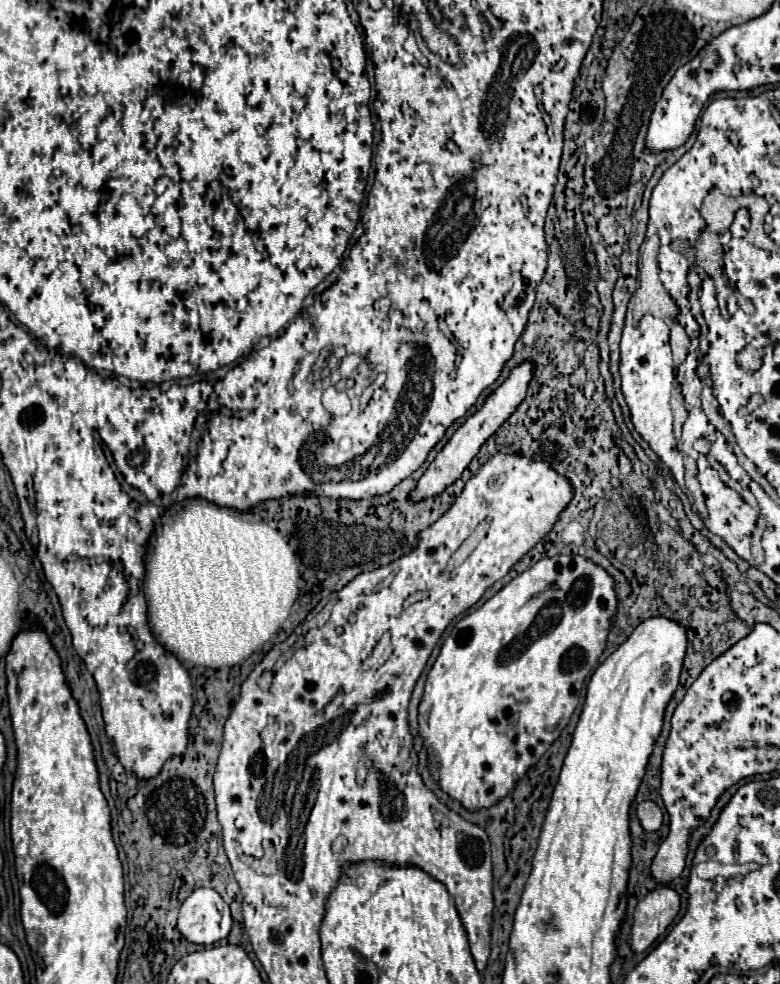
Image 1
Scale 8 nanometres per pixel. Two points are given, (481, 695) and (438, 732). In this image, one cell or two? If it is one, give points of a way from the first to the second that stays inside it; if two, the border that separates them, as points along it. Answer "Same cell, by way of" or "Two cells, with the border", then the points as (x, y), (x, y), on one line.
Same cell, by way of (449, 723)

